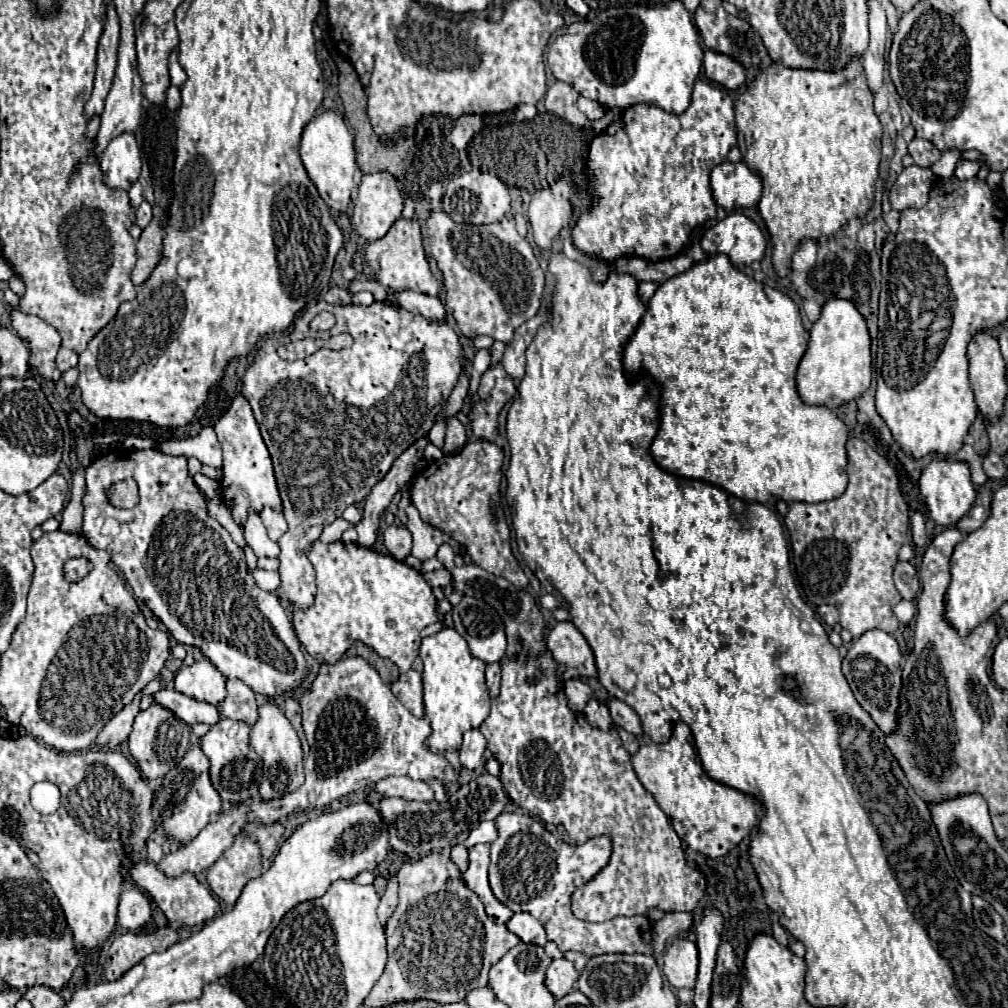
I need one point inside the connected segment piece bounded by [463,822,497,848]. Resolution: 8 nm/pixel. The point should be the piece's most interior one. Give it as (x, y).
(486, 832)

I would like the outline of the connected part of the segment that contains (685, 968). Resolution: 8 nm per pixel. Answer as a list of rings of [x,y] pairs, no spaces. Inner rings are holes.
[[[675,938],[663,952],[663,974],[675,988],[693,988],[697,962],[697,946],[687,938]]]

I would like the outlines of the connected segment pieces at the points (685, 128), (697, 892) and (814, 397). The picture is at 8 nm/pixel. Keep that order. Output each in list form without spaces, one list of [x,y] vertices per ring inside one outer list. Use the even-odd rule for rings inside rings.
[[[697,80],[695,82],[695,88],[693,88],[693,100],[689,104],[689,108],[675,116],[675,114],[665,114],[661,112],[661,108],[653,106],[653,104],[637,104],[637,106],[631,106],[627,110],[623,110],[621,114],[621,120],[615,120],[613,124],[609,124],[591,144],[591,150],[589,150],[589,162],[585,165],[584,174],[587,178],[588,184],[586,193],[591,197],[591,212],[583,212],[575,226],[573,226],[573,244],[585,252],[585,254],[595,254],[599,260],[603,262],[613,262],[615,258],[621,258],[621,256],[641,256],[641,258],[647,258],[647,260],[665,260],[669,256],[677,256],[685,242],[689,240],[689,234],[705,224],[707,220],[715,218],[717,214],[717,204],[713,200],[713,194],[711,194],[711,184],[709,184],[709,174],[713,170],[713,166],[721,164],[727,160],[727,152],[729,148],[733,148],[737,144],[737,128],[735,128],[735,116],[733,116],[733,98],[717,84],[713,82],[707,82],[707,80]]]
[[[549,648],[543,654],[525,660],[519,656],[505,656],[501,660],[501,694],[493,698],[491,714],[479,728],[487,738],[487,748],[501,762],[499,778],[511,802],[515,802],[521,810],[527,808],[533,818],[563,824],[573,844],[583,844],[589,838],[603,834],[611,838],[613,852],[607,866],[589,882],[579,886],[571,896],[571,910],[579,920],[605,922],[611,914],[645,916],[647,910],[653,907],[666,913],[695,910],[705,892],[707,878],[687,862],[681,840],[667,822],[667,816],[637,780],[629,752],[623,748],[617,730],[593,728],[581,712],[569,708],[559,664],[551,656]],[[535,676],[539,682],[529,684],[529,678]]]
[[[831,298],[823,304],[819,320],[811,328],[805,356],[797,368],[797,390],[803,402],[837,408],[859,398],[871,384],[871,338],[863,314],[851,300]]]

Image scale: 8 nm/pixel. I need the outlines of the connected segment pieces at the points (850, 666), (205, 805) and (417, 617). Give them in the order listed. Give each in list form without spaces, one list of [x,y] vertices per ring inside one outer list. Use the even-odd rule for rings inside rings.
[[[869,630],[853,642],[847,656],[843,658],[843,674],[861,704],[861,708],[873,718],[883,734],[897,732],[899,720],[899,696],[901,696],[901,662],[903,654],[895,638],[881,630]]]
[[[193,742],[181,762],[165,774],[161,790],[155,796],[155,804],[161,810],[161,818],[169,838],[181,842],[189,842],[201,828],[209,824],[211,816],[221,812],[221,796],[211,784],[209,758],[203,754],[199,742]]]
[[[315,542],[307,556],[316,573],[315,600],[311,607],[293,607],[292,612],[293,626],[305,650],[319,664],[335,664],[353,642],[361,640],[375,654],[397,664],[401,674],[409,672],[419,654],[419,632],[441,620],[437,600],[423,574],[403,560],[353,542]]]

